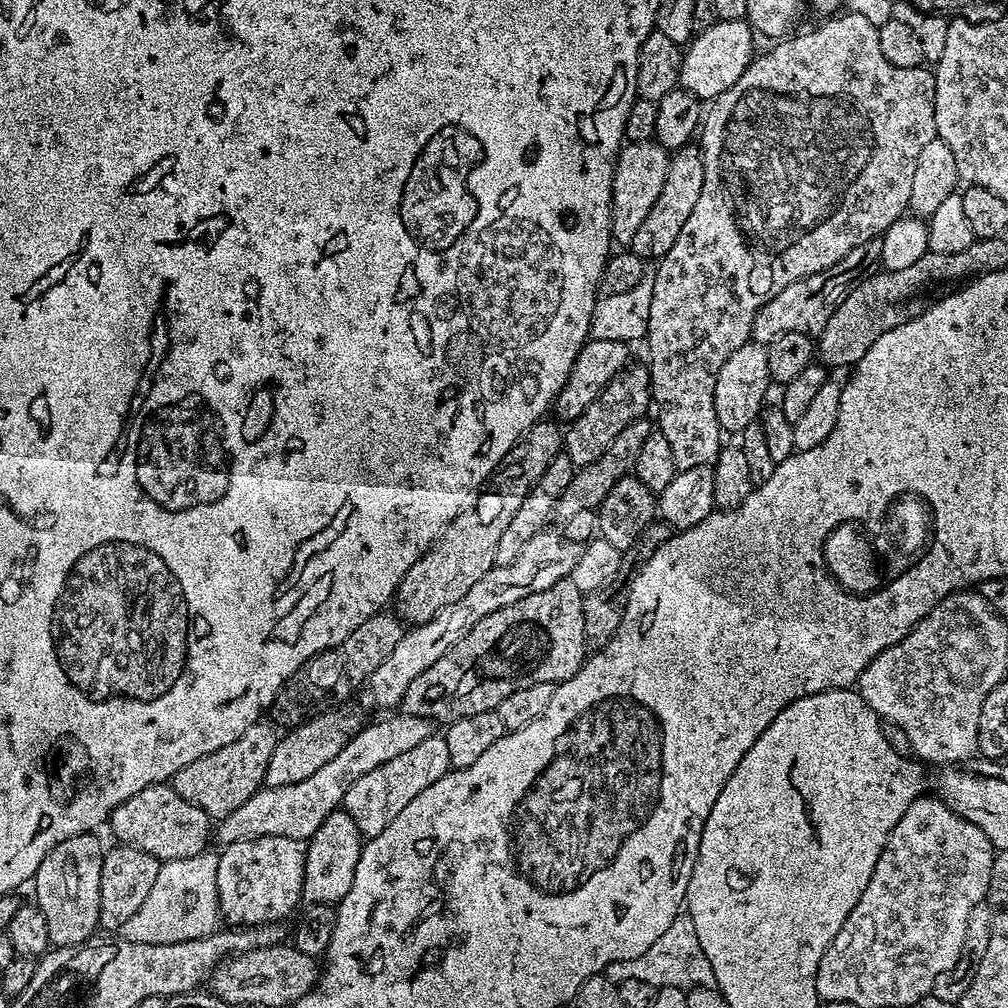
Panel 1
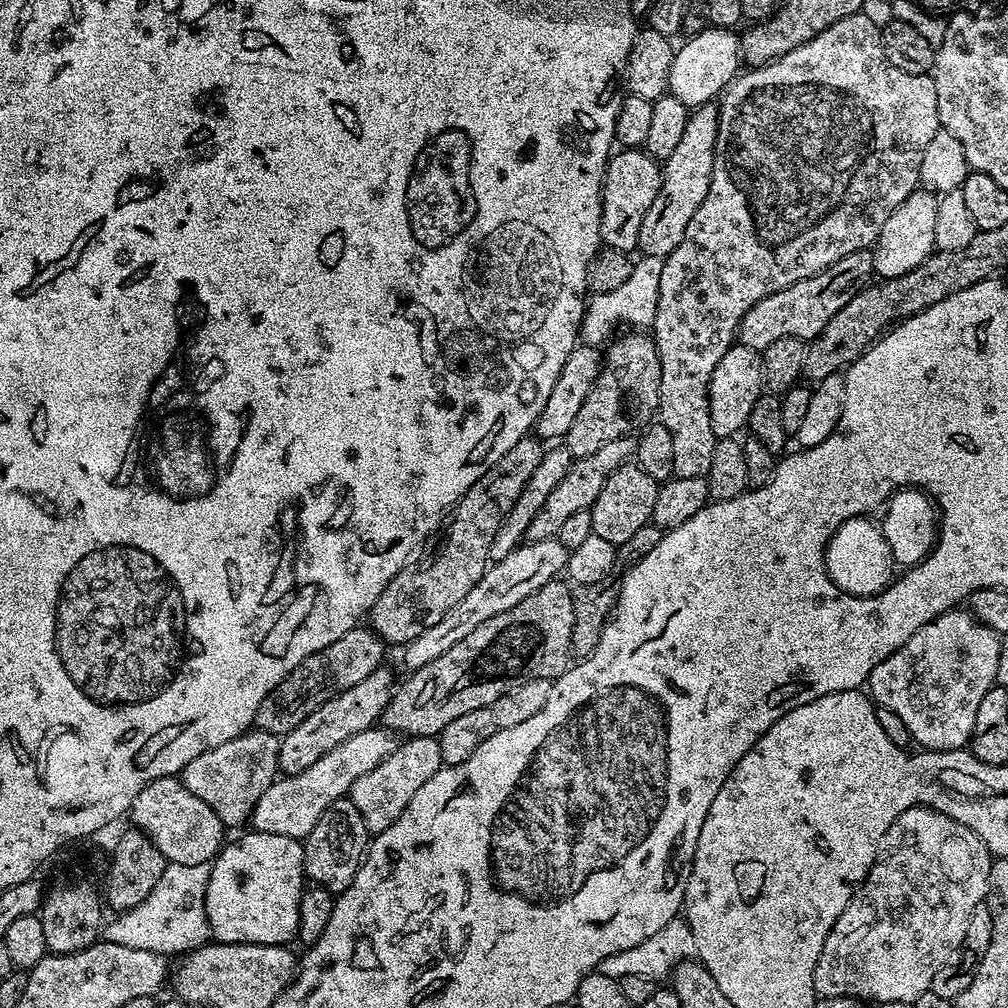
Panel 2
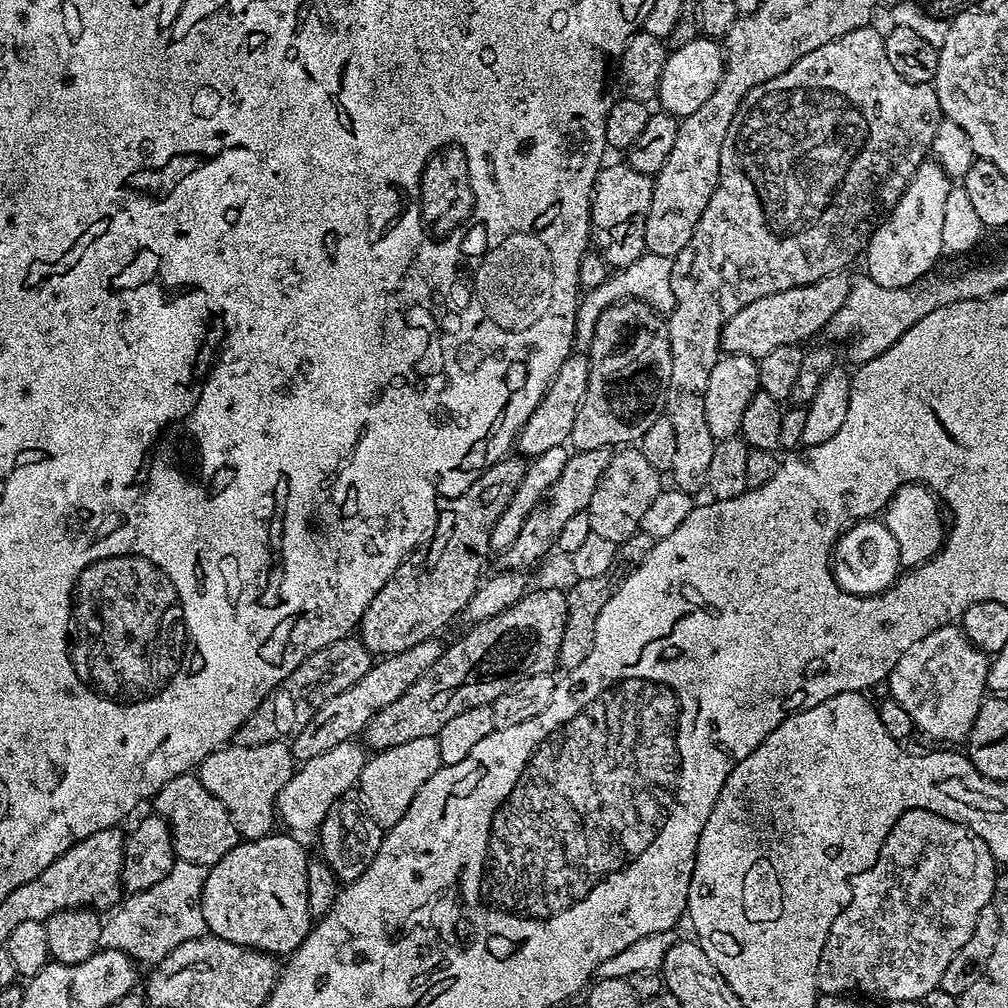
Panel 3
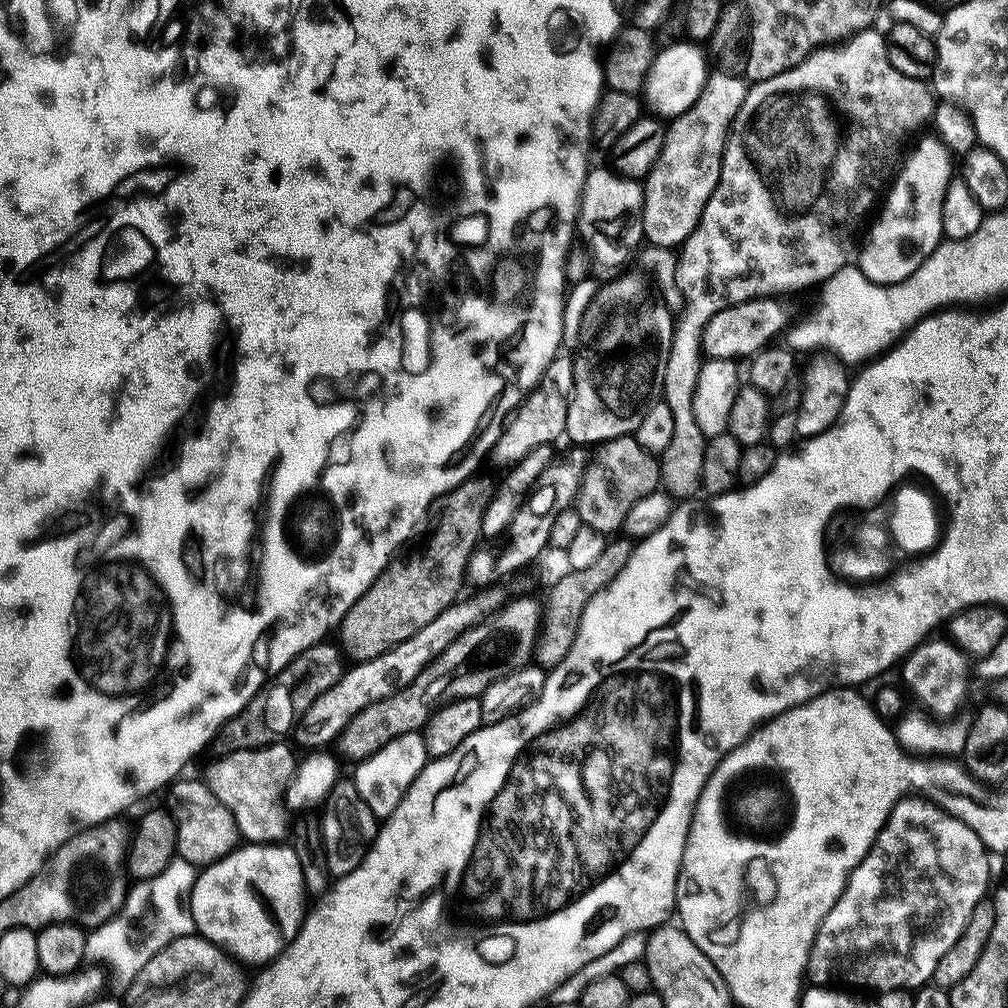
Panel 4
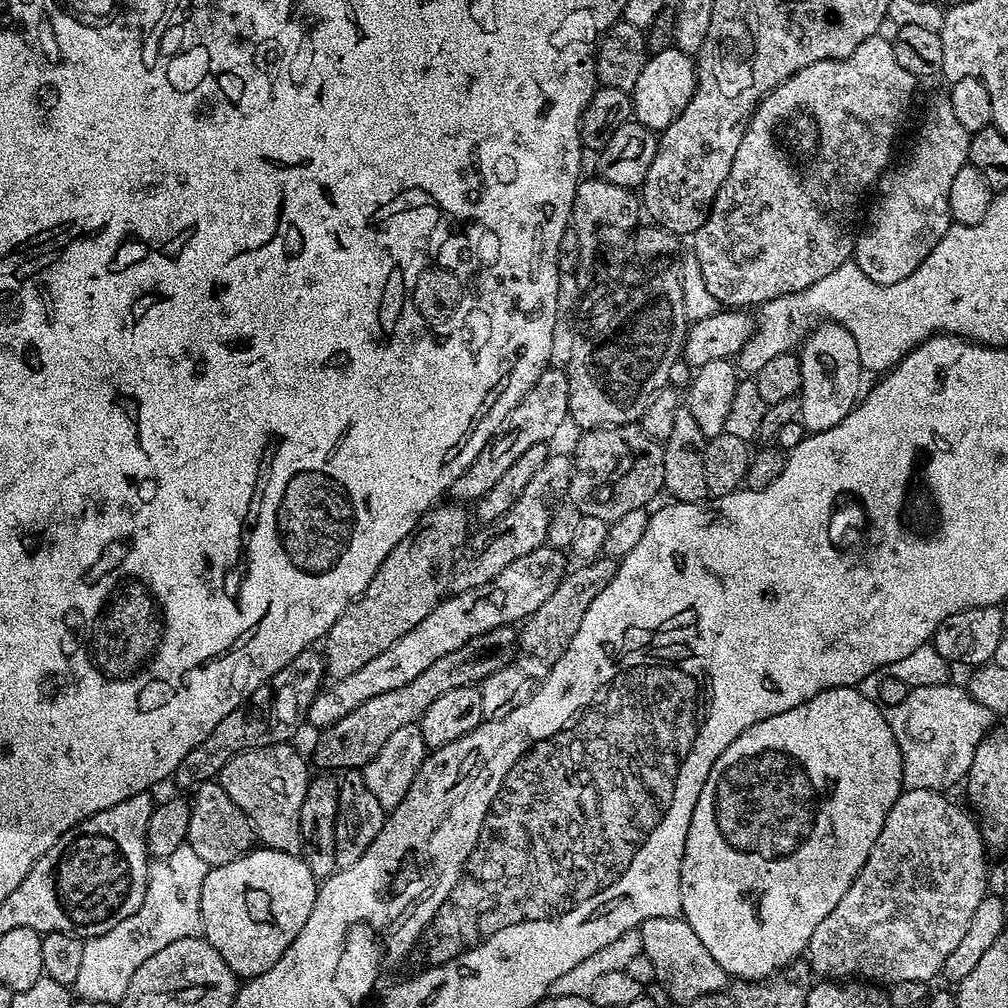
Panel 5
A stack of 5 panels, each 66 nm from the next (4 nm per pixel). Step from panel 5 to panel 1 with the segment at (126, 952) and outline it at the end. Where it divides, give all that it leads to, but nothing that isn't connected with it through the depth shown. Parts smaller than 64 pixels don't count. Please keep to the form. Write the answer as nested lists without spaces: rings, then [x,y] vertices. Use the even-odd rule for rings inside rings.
[[[205,850],[196,857],[163,861],[146,902],[142,902],[142,907],[131,916],[130,922],[126,922],[123,939],[147,944],[177,944],[211,936],[218,928],[216,920],[221,919],[220,903],[216,898],[219,861],[219,855],[212,850]]]

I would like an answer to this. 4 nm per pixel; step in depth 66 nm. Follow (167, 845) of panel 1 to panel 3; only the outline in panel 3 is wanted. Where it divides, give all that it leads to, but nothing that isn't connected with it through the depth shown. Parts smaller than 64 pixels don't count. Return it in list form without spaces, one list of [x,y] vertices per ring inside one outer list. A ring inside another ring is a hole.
[[[185,774],[178,778],[172,778],[170,782],[164,783],[152,798],[152,803],[154,803],[153,811],[168,822],[176,822],[176,824],[180,824],[180,822],[182,822],[182,824],[188,824],[190,820],[194,822],[192,816],[178,816],[178,796],[180,796],[180,802],[184,802],[190,810],[196,810],[198,814],[202,814],[202,810],[208,810],[208,816],[214,818],[214,830],[212,830],[212,840],[194,840],[194,838],[200,836],[198,832],[194,832],[194,826],[182,826],[182,832],[180,832],[182,836],[180,836],[178,840],[172,840],[175,857],[179,861],[184,860],[192,865],[202,865],[205,868],[212,867],[217,864],[226,853],[239,844],[240,840],[237,830],[230,822],[223,805],[219,804],[217,800],[206,791],[199,777],[194,774]]]

